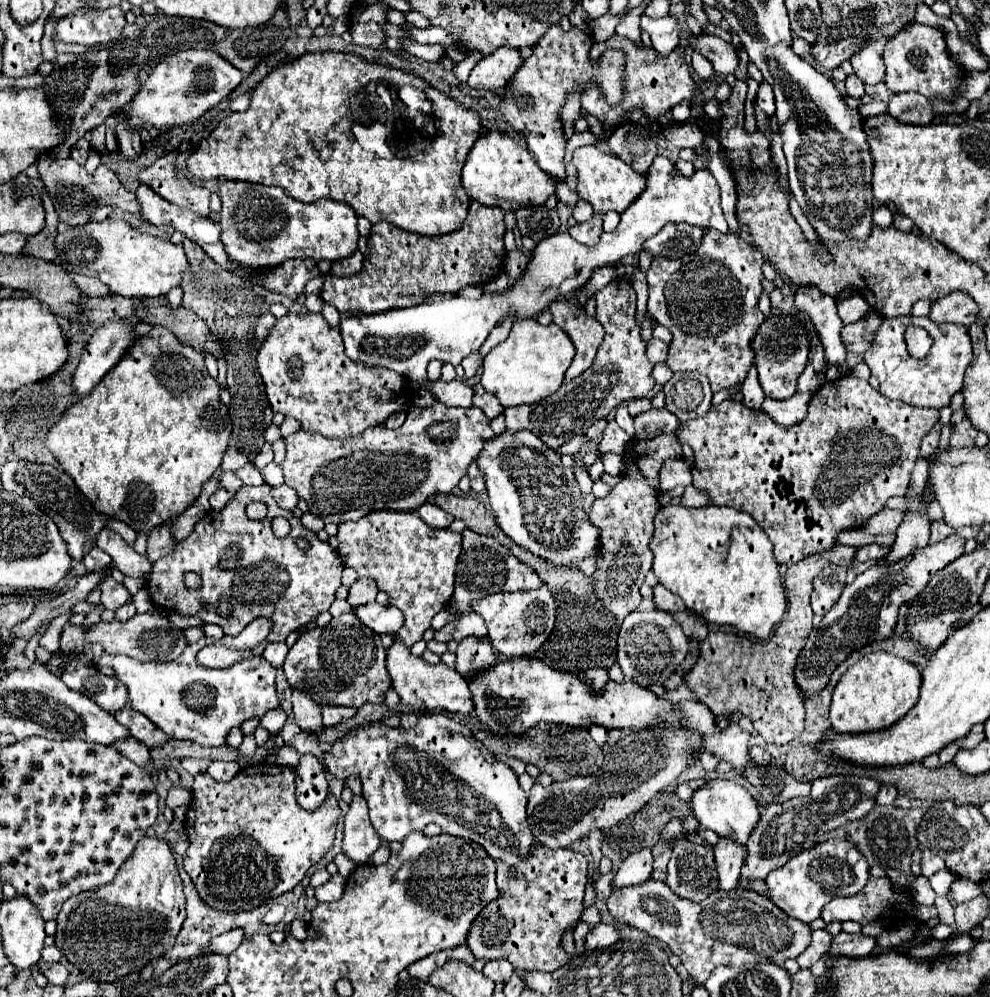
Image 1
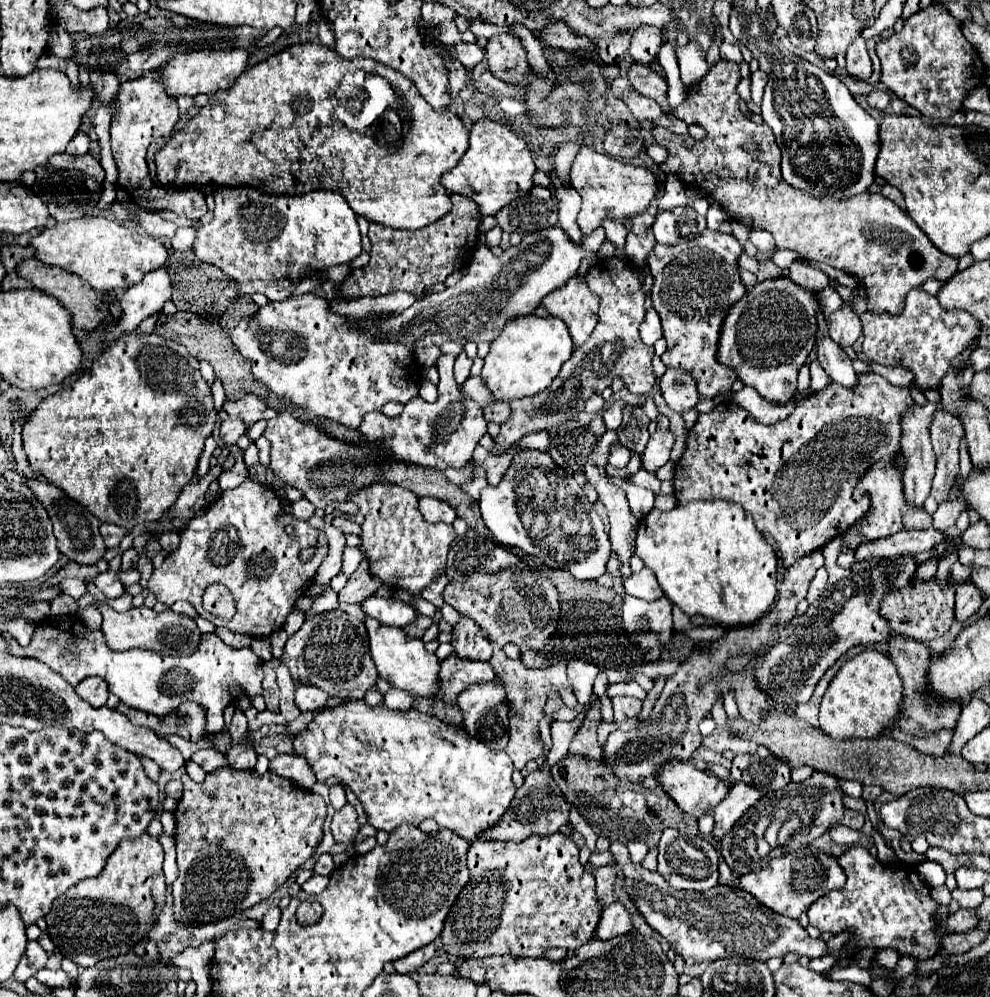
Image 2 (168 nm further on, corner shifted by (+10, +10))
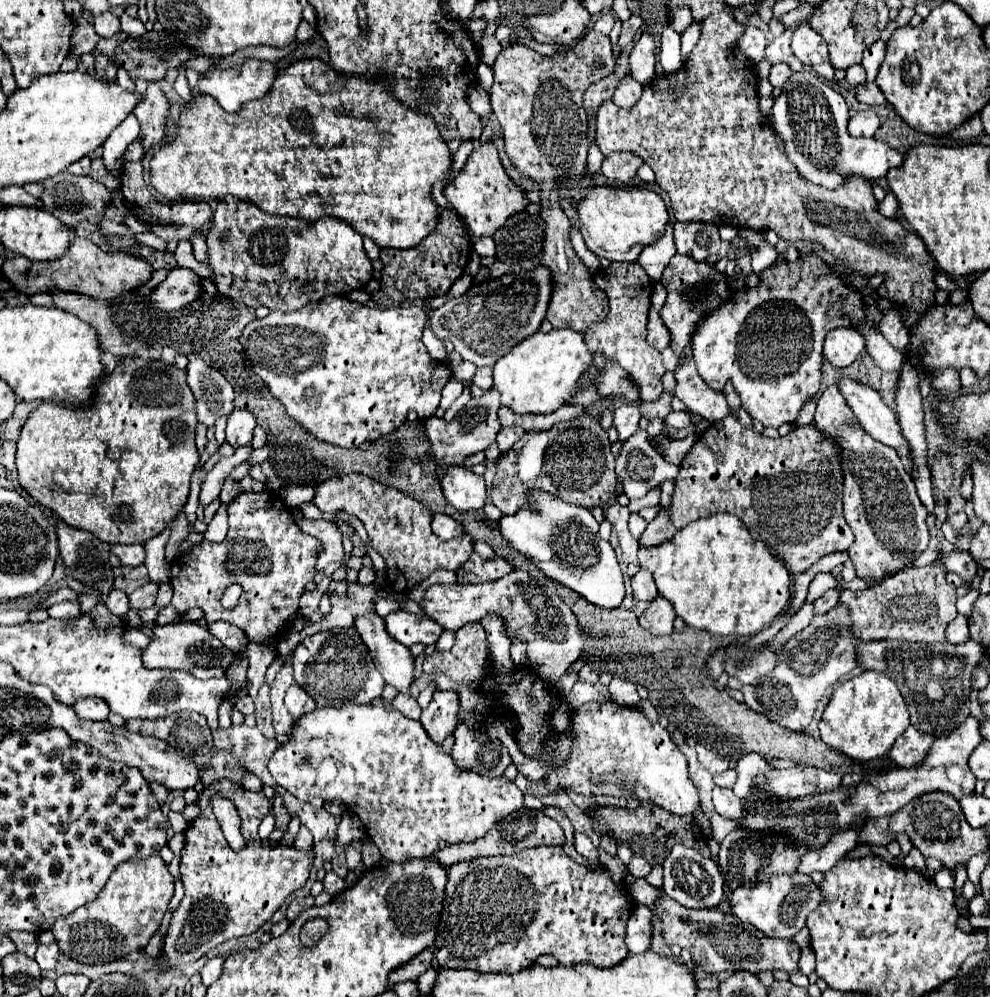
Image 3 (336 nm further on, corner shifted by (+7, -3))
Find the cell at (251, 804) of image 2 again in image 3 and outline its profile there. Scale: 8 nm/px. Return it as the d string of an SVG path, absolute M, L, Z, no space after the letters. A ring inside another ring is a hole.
M220 779L204 787L198 797L198 807L200 815L188 823L180 857L180 873L186 895L174 911L162 951L162 957L170 959L172 965L196 961L222 941L258 931L292 891L304 887L316 857L314 849L300 851L296 847L262 845L262 839L258 837L258 825L270 813L270 799L262 791L252 793L228 779ZM212 793L224 795L238 809L242 819L242 835L246 839L246 847L238 853L228 847L222 829L212 815Z

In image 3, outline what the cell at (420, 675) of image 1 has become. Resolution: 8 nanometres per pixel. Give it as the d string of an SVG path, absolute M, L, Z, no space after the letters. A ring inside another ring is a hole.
M378 613L360 615L354 623L362 641L370 649L372 661L384 681L396 687L398 693L406 693L414 683L414 657L410 649L386 633L384 619Z

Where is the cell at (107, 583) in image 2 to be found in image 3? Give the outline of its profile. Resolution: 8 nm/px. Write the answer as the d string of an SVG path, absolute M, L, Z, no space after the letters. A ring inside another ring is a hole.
M112 589L110 595L106 597L104 605L108 607L110 613L114 613L114 615L118 615L118 617L124 617L126 611L128 611L128 607L130 607L130 601L128 601L128 595L126 595L124 591Z

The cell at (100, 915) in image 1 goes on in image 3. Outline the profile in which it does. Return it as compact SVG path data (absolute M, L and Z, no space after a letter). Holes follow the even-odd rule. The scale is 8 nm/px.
M160 855L128 859L116 867L92 903L82 905L54 923L52 933L56 945L62 955L84 965L106 965L114 959L124 959L128 953L140 951L148 945L150 937L162 923L172 893L174 877Z

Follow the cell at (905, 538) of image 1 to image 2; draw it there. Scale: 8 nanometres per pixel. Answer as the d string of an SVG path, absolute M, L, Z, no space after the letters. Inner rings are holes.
M927 402L925 406L913 404L905 414L901 416L901 456L905 458L905 472L903 472L903 486L905 486L905 498L909 504L921 506L925 498L931 492L931 480L935 474L935 452L929 438L929 426L935 414L935 404Z

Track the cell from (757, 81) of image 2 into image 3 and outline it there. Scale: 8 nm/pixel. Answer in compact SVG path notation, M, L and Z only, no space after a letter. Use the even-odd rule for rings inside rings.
M780 63L780 65L772 65L768 81L770 81L772 87L780 87L790 75L792 75L792 69L790 69L788 65L784 65L784 63Z

